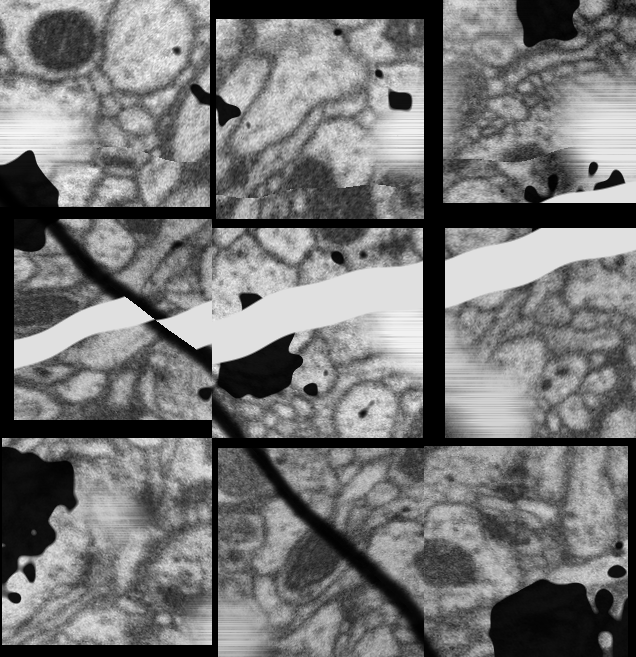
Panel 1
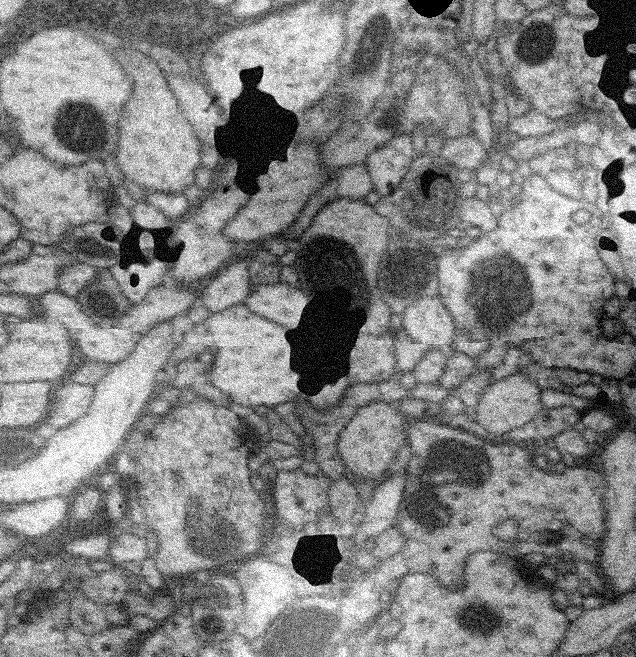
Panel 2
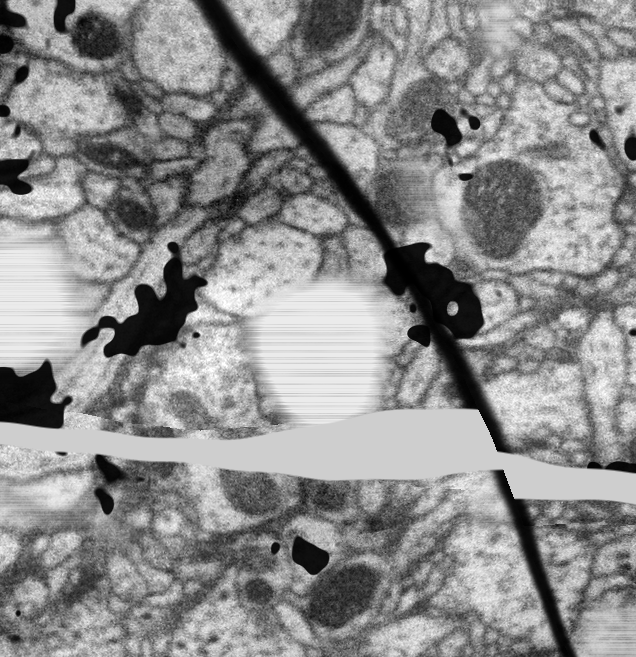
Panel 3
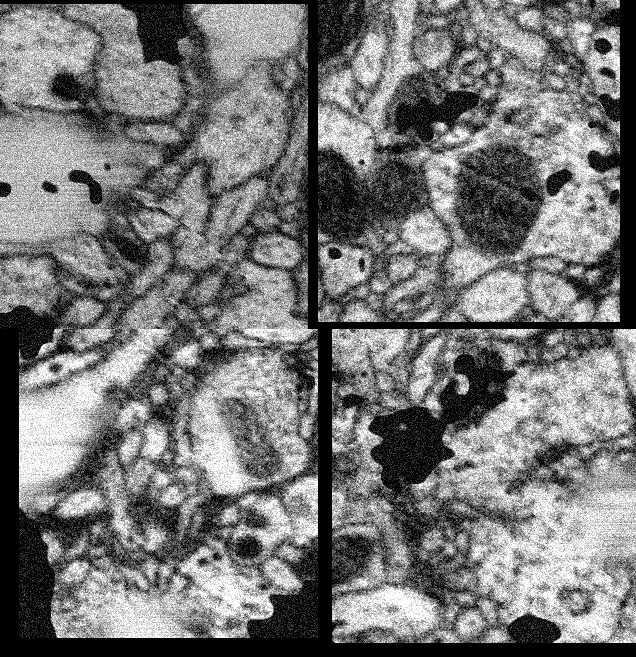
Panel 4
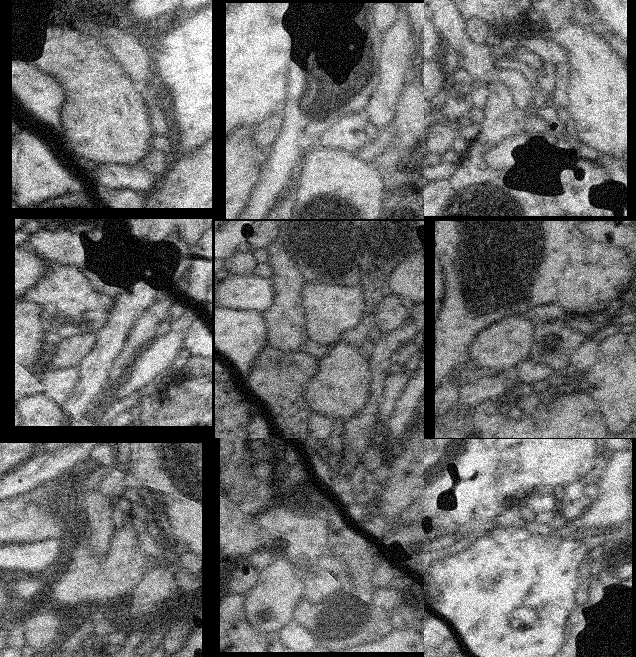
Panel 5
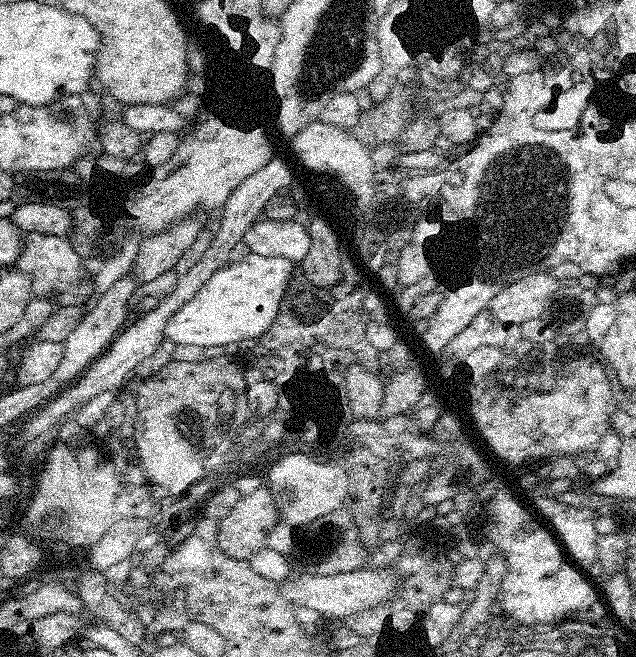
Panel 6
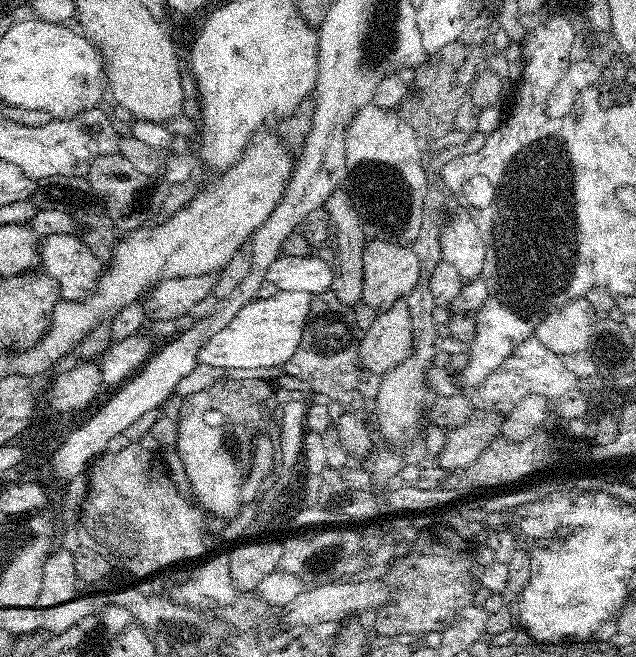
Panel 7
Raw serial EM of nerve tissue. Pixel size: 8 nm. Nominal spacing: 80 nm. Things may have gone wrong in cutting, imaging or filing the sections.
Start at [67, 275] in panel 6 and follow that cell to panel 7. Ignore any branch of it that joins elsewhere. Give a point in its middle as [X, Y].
[68, 258]

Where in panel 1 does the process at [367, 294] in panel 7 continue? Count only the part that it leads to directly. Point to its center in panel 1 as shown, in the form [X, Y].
[351, 333]

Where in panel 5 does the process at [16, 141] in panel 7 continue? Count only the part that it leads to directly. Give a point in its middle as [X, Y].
[36, 165]

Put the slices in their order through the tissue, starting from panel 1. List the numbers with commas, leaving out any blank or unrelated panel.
1, 2, 3, 4, 5, 6, 7

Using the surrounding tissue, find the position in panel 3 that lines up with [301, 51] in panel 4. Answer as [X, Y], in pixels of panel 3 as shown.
[283, 55]

